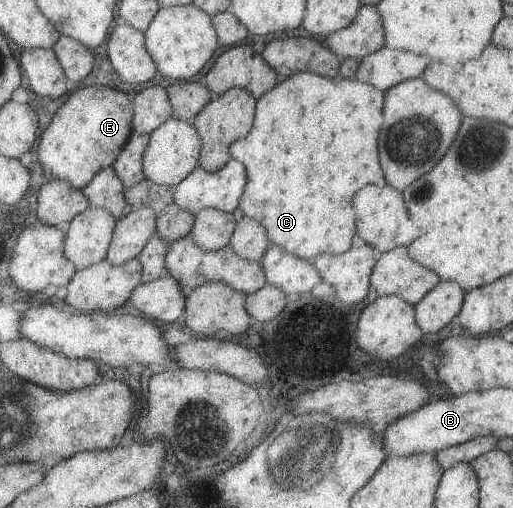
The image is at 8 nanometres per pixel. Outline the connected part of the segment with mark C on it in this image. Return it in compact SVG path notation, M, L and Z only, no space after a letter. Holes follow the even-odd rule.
M304 71L287 77L287 79L284 79L272 89L269 89L264 95L257 98L258 117L253 117L254 129L250 128L250 133L247 133L246 137L237 139L229 145L230 157L236 159L236 161L241 161L242 165L245 165L246 173L250 173L245 183L245 191L242 192L241 201L238 204L238 208L244 215L243 217L249 217L254 219L254 221L261 222L265 226L272 246L282 246L282 249L300 259L312 261L321 253L330 255L344 253L347 249L350 249L352 237L356 233L356 218L351 204L351 198L354 193L362 186L368 185L368 183L378 187L386 185L386 180L382 177L382 169L380 169L378 151L376 151L377 135L383 120L383 91L378 91L378 89L374 89L373 85L368 85L367 82L359 82L356 79L344 79L339 76L330 79L329 77L322 77L321 75ZM308 149L310 149L310 157L312 157L312 169L310 171L308 171Z

